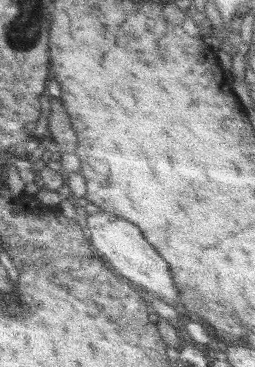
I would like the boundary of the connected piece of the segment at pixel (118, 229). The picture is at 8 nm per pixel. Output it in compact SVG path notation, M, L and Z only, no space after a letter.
M101 210L88 214L85 231L90 236L88 240L92 244L96 244L94 248L98 248L104 254L104 258L122 276L126 276L134 284L140 284L152 296L158 296L164 302L177 302L181 305L181 309L185 308L186 304L180 300L180 294L172 282L172 274L168 270L168 264L162 260L162 255L156 252L156 249L149 242L146 242L142 232L132 222Z

